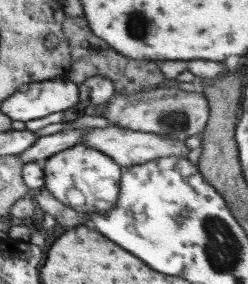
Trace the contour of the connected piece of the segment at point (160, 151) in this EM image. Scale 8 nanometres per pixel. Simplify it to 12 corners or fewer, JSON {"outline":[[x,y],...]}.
{"outline":[[118,126],[90,128],[81,144],[120,166],[191,150],[178,139]]}

